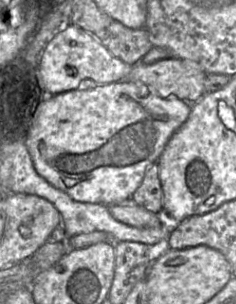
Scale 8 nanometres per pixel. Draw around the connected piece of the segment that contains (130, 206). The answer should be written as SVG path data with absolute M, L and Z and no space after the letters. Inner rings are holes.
M132 198L110 204L109 211L118 221L138 228L156 228L162 225L162 217L139 206Z

